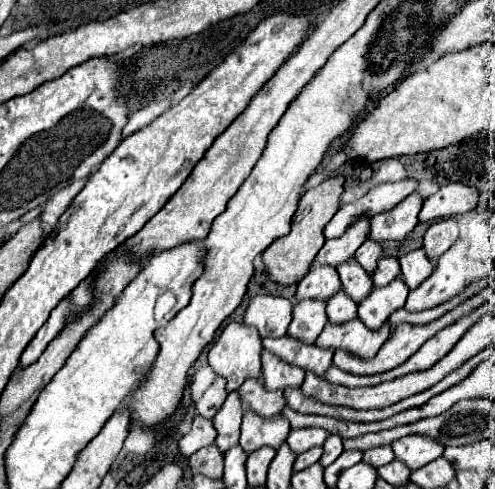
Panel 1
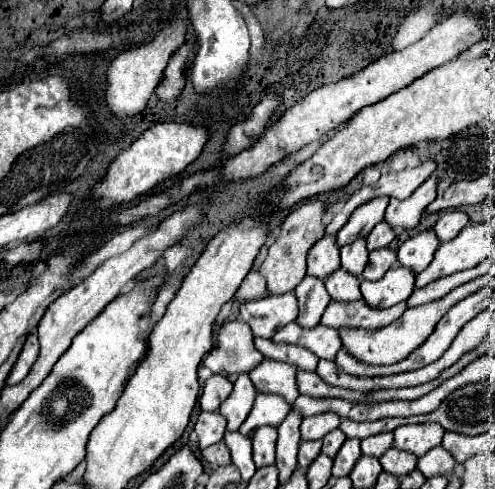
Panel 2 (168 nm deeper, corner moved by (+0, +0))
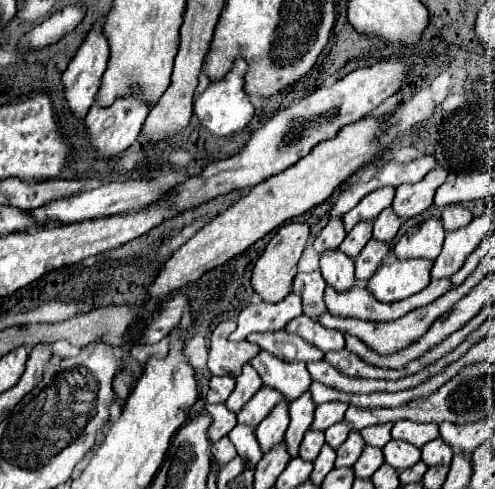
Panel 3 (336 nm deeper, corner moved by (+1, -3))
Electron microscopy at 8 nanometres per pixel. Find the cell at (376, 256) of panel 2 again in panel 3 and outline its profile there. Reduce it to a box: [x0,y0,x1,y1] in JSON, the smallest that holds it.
[355,240,389,282]

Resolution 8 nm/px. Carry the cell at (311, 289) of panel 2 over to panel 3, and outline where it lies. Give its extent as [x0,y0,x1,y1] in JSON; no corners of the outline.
[293,270,327,320]

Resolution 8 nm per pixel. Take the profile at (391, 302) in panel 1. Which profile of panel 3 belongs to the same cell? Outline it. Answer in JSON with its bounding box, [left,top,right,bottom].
[367,258,433,302]

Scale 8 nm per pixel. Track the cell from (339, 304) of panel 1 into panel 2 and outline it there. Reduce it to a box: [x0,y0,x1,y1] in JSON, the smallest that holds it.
[324,269,360,301]

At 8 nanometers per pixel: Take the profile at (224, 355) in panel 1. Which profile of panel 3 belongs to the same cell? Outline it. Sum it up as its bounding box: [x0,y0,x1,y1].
[209,320,259,378]

